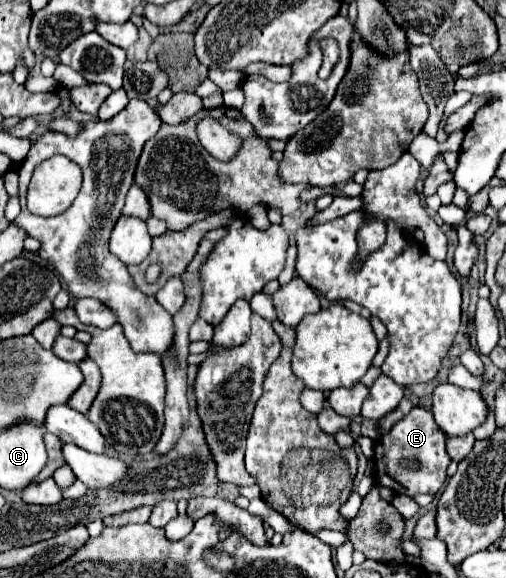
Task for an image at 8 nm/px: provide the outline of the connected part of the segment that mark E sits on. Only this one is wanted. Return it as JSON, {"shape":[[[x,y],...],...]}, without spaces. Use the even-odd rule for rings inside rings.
{"shape":[[[414,407],[404,419],[400,419],[384,437],[380,437],[374,445],[374,463],[376,463],[376,481],[398,495],[418,495],[418,493],[438,493],[448,475],[446,469],[450,465],[450,455],[444,449],[446,433],[436,425],[430,409]],[[404,459],[418,459],[418,469],[404,469]]]}

